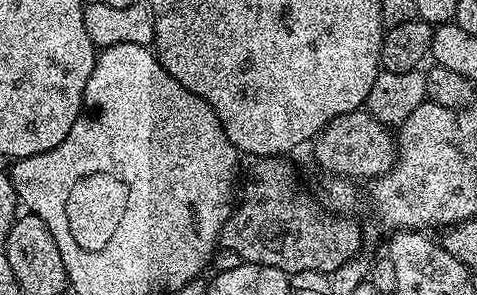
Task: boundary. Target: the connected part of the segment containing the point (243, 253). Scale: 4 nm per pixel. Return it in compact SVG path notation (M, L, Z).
M262 157L249 172L239 196L234 212L224 223L220 245L233 250L237 257L248 263L271 266L283 270L290 276L303 270L315 270L325 275L341 268L347 261L354 259L360 252L363 236L360 228L351 220L331 218L320 210L316 202L307 194L299 192L295 180L295 170L284 157Z

